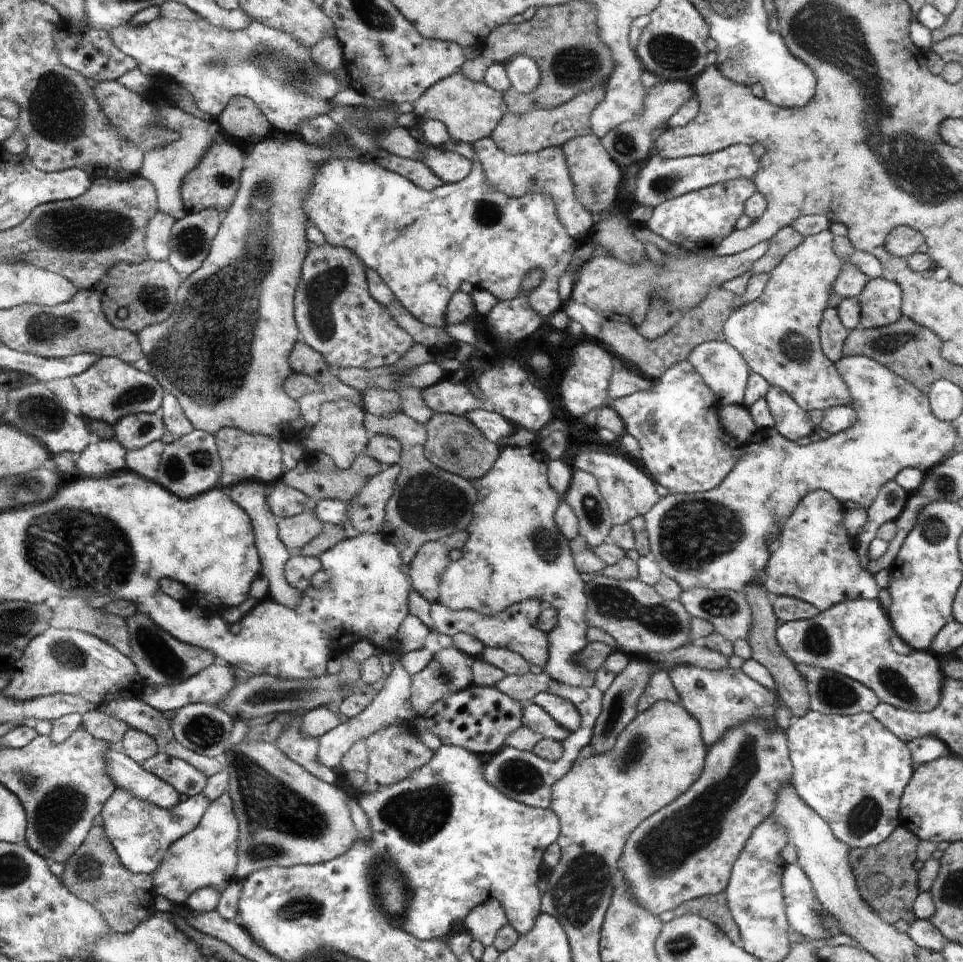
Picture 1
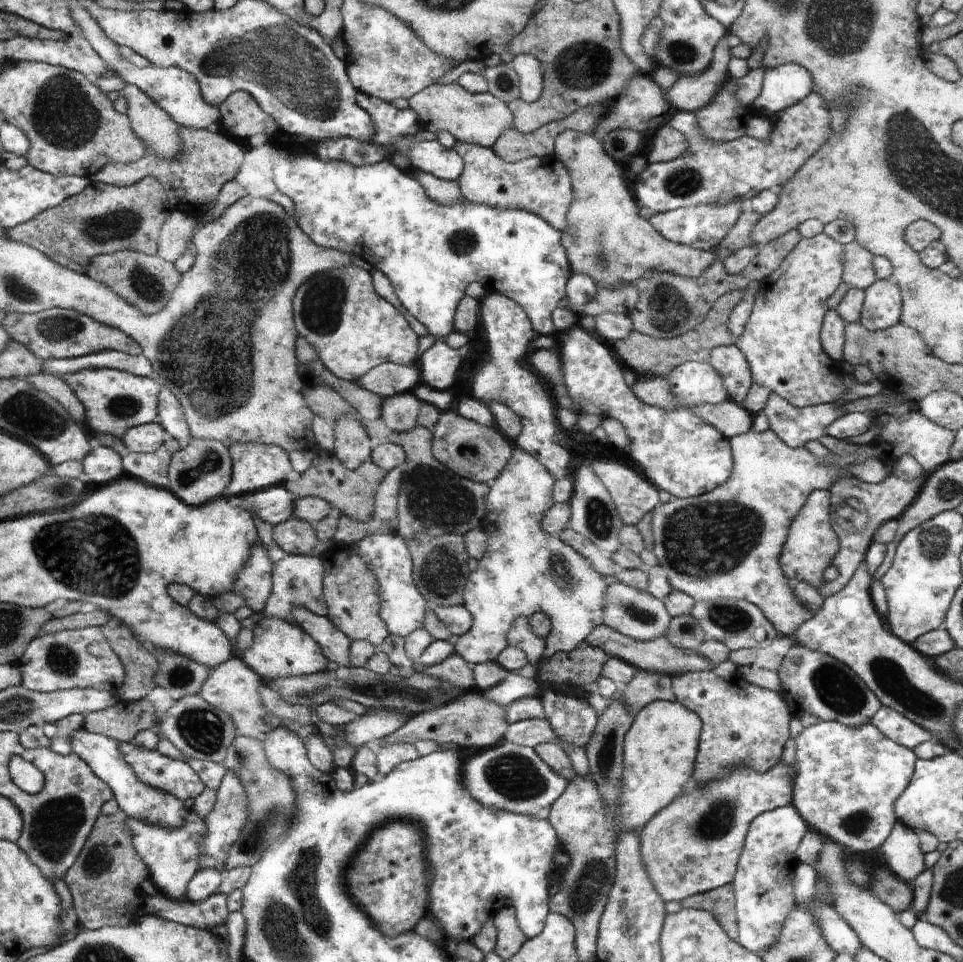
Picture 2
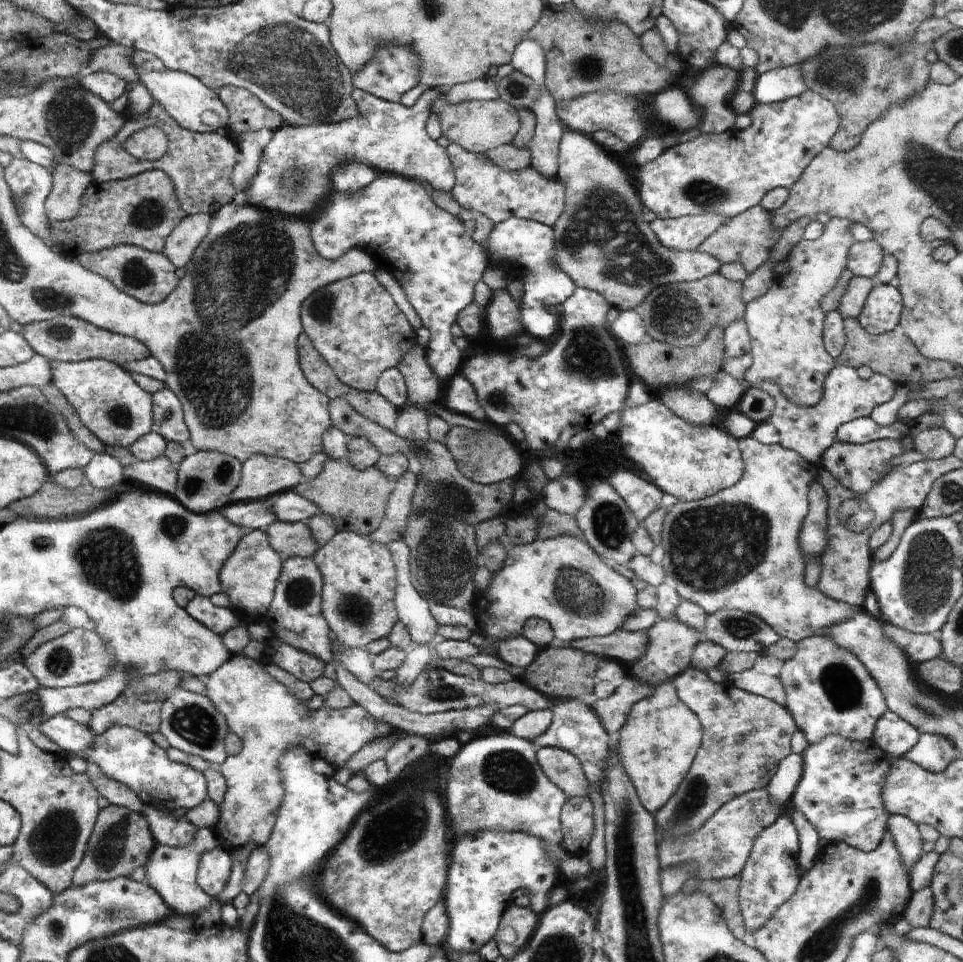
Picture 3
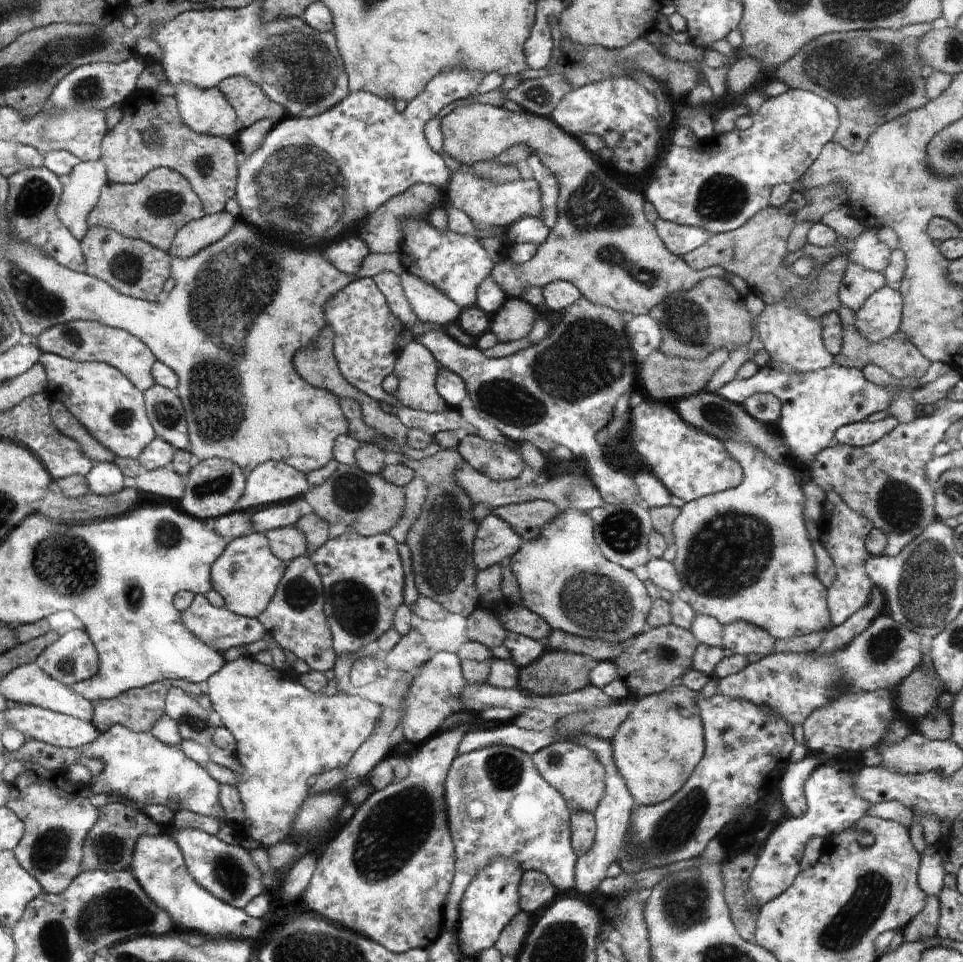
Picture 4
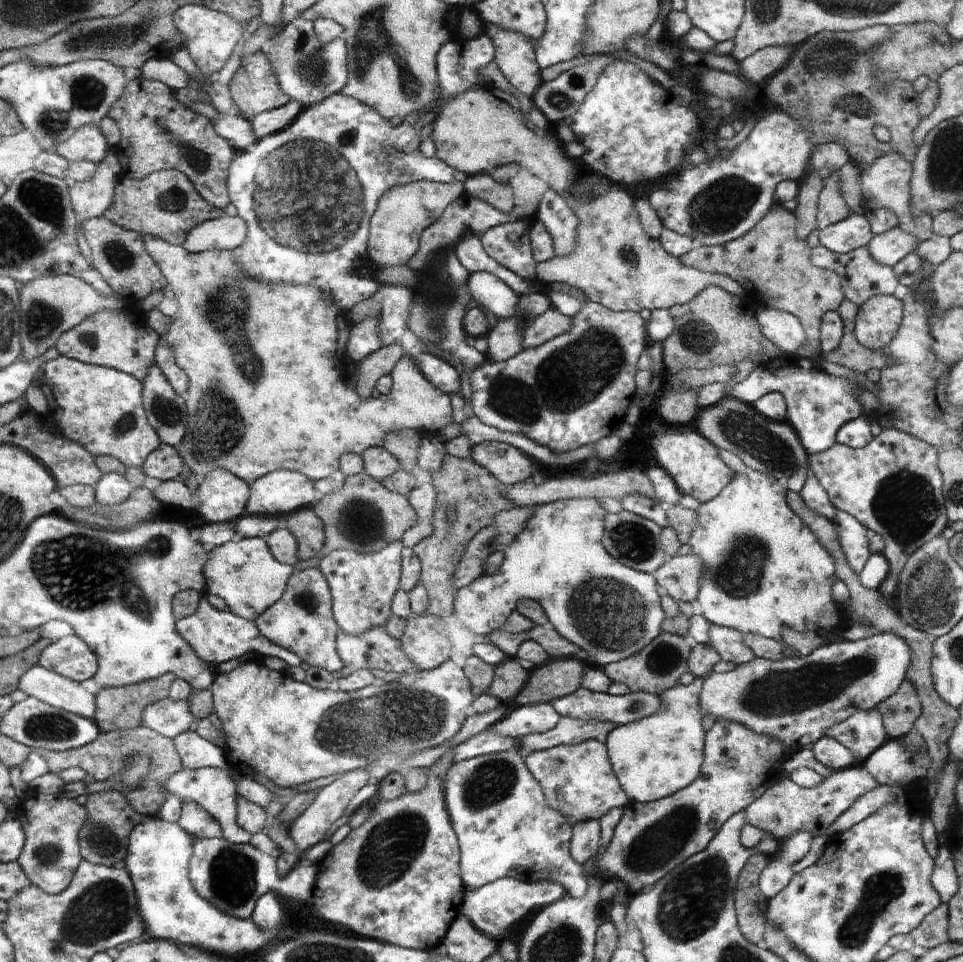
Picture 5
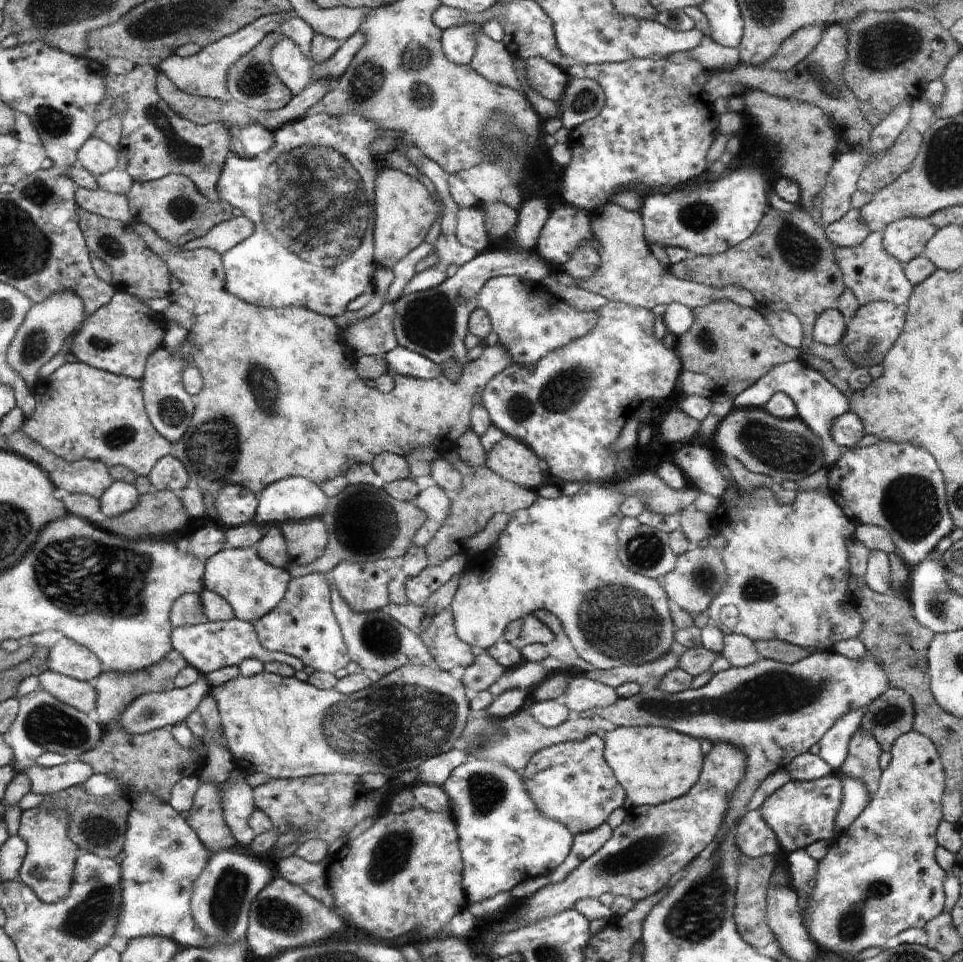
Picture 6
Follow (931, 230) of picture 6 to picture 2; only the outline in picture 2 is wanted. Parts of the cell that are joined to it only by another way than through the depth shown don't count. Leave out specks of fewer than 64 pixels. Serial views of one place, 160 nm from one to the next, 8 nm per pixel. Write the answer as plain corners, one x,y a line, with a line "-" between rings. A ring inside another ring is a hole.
856,241
843,246
843,283
851,288
864,291
876,283
878,275
872,266
874,255

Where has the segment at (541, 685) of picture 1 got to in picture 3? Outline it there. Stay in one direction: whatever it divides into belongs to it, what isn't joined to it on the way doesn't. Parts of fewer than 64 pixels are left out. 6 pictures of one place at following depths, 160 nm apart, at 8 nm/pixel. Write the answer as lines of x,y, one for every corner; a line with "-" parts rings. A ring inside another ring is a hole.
342,663
335,664
337,684
340,685
349,695
350,698
360,706
363,706
376,721
384,721
391,724
395,731
400,734
416,736
436,736
454,731
470,731
474,733
475,728
480,728
484,724
490,723
491,716
496,712
495,707
489,705
479,705
472,709
458,709
453,711
444,711
441,713
422,714
406,710
400,705
390,704
382,698
376,691
373,691
367,684
360,682
356,676
345,669

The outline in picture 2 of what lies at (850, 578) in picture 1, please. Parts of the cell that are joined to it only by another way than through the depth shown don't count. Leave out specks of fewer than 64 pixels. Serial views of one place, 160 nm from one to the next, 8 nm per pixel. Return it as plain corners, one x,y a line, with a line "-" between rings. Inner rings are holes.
817,489
807,502
804,502
799,514
796,514
796,519
788,530
787,543
780,554
780,568
791,586
806,582
819,590
820,584
827,581
827,576
832,571
832,560
840,550
840,538
832,530
830,512
830,492

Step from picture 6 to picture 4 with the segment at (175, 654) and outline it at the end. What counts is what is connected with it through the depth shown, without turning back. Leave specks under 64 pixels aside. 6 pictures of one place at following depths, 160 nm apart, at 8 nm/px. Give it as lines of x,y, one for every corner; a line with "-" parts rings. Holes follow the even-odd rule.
171,680
154,681
139,689
130,689
118,698
104,699
95,703
94,724
102,734
108,733
113,726
121,724
139,733
150,733
158,718
165,714
165,698
170,690

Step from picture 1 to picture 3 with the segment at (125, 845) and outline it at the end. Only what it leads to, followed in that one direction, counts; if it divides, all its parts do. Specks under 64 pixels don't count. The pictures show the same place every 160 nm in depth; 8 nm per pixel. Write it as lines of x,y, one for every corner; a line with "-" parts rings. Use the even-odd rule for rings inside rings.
200,829
196,832
195,842
189,847
171,847
170,845
155,845
155,850
148,857
144,870
147,884
155,887
166,900
169,910
178,915
197,917
200,912
208,910
212,897
198,886
198,870
200,855
208,849
220,845
221,841
215,829

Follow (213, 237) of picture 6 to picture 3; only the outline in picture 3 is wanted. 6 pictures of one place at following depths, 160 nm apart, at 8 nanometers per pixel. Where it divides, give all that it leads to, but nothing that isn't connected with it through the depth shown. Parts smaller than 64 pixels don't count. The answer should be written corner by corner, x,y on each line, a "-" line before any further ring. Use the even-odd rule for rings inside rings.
209,214
187,215
167,238
163,253
171,259
177,269
184,270
190,264
195,250
208,236
212,220

